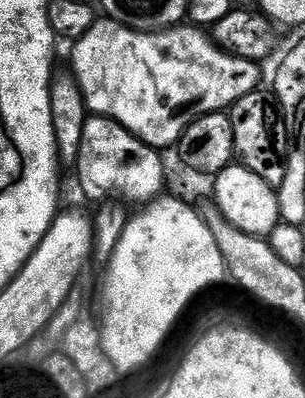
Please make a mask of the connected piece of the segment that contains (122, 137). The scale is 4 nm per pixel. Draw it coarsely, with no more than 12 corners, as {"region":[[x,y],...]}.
{"region":[[86,118],[75,170],[86,197],[145,205],[167,187],[162,152]]}

